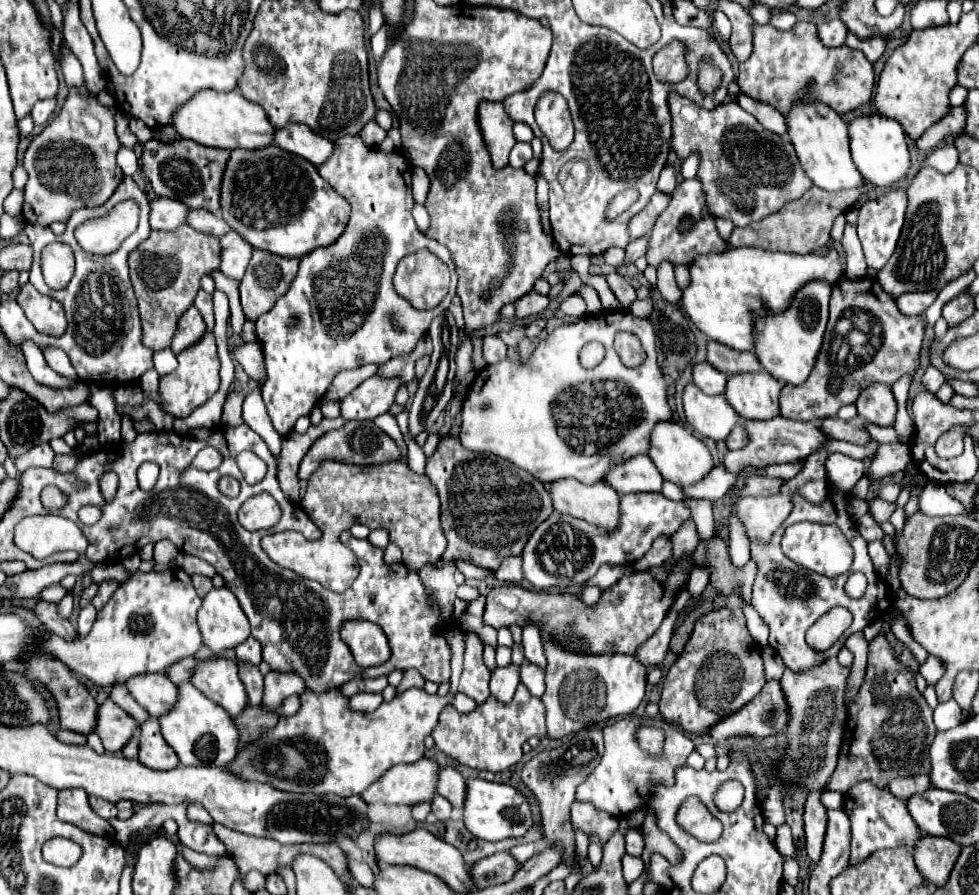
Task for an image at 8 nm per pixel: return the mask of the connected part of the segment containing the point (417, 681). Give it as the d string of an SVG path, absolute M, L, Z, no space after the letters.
M409 669L409 671L403 673L403 681L401 681L401 685L397 687L397 693L405 691L405 689L411 689L411 687L423 687L423 683L425 683L425 679L423 679L417 671Z

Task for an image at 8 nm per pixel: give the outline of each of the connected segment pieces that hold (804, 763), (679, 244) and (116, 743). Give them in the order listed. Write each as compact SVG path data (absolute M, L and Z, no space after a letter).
M837 657L825 659L821 667L811 667L809 671L789 671L785 669L781 677L781 687L785 693L785 699L789 703L789 727L785 731L789 739L787 757L777 773L771 775L771 791L765 803L761 803L763 817L773 823L775 827L785 823L783 815L783 803L781 803L781 791L785 785L801 785L809 789L823 789L827 779L837 767L839 757L839 745L843 735L843 719L845 719L845 689L847 689L847 677L849 667L841 667Z
M697 177L681 181L675 191L671 193L669 207L659 215L651 239L649 239L649 251L647 251L647 263L651 267L659 267L663 261L669 261L671 265L689 265L697 255L709 255L709 253L721 253L727 249L727 241L721 239L715 217L711 211L707 211L705 193L701 189L701 181Z
M107 699L99 707L95 733L101 737L105 751L109 753L121 751L127 745L127 741L133 737L137 727L139 727L137 721L121 707L117 707L111 699Z

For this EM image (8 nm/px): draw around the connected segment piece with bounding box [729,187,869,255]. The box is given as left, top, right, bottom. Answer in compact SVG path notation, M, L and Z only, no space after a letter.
M811 187L801 199L785 203L781 211L775 215L769 215L757 223L751 223L747 227L735 227L729 243L733 247L759 247L767 251L785 251L785 253L813 253L815 249L825 247L829 241L829 231L833 225L833 219L839 213L845 213L851 209L853 203L857 203L861 197L865 197L869 191L865 189L853 189L853 191L839 191L839 193L829 193L819 187Z

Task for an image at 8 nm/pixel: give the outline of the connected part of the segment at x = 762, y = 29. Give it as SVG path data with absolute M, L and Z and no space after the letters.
M799 21L789 31L779 31L770 24L755 24L753 53L739 65L737 85L745 95L771 105L781 115L785 115L797 99L825 103L843 115L871 101L875 75L873 65L861 51L849 49L847 45L839 49L825 47L817 37L816 25L811 22Z

